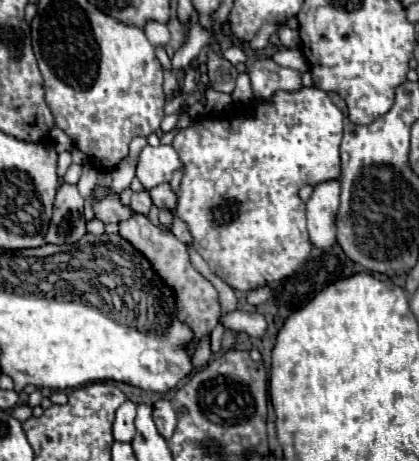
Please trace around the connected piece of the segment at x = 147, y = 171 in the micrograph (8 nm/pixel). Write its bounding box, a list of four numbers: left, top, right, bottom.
[136,146,184,190]

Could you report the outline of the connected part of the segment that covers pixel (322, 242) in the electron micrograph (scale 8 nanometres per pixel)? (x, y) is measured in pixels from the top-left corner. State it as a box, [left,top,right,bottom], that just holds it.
[306,180,340,248]

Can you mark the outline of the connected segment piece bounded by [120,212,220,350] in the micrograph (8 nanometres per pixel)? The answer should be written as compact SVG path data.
M132 214L128 220L120 222L120 236L124 236L134 248L140 248L148 260L152 260L152 266L156 272L160 272L164 284L176 292L176 298L180 300L180 320L184 320L192 330L194 330L194 342L192 350L198 344L200 336L212 332L212 328L220 320L220 304L218 304L218 292L216 288L198 272L192 268L186 244L180 242L170 230L160 230L156 224L150 222L148 216L144 214Z

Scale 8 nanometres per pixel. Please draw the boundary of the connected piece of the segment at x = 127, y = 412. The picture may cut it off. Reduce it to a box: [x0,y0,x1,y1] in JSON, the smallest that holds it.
[112,400,136,442]

